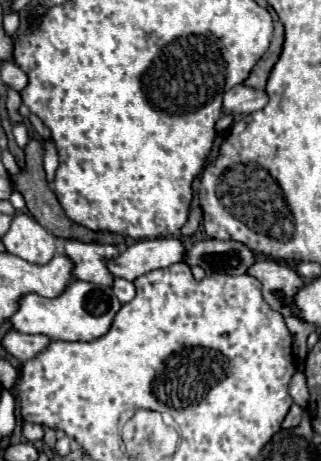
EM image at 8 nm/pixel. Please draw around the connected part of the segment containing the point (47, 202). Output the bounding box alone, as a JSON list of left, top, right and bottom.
[16,140,124,248]

